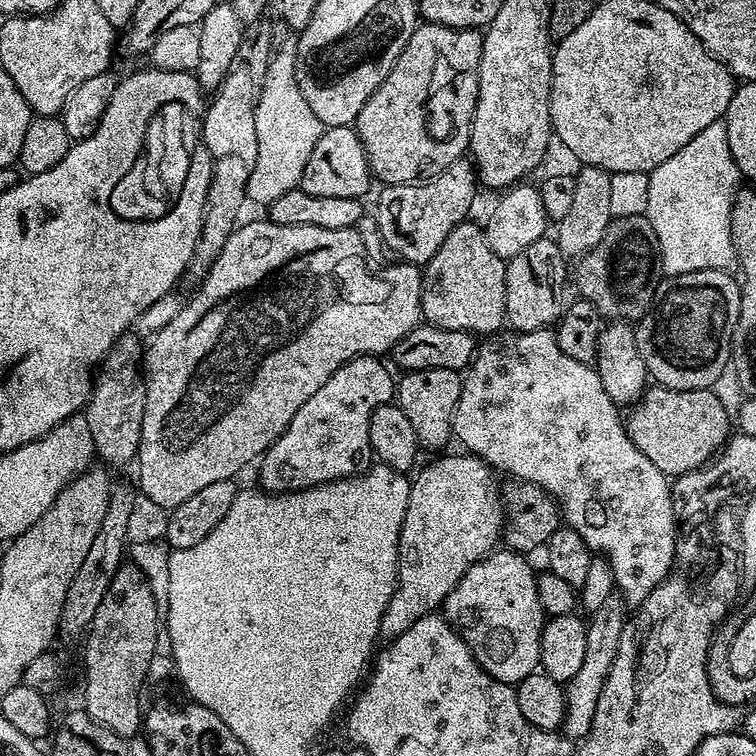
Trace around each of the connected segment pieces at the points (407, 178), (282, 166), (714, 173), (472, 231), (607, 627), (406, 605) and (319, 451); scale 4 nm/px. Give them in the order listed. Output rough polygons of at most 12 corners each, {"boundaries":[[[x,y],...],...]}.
{"boundaries":[[[427,22],[354,125],[381,185],[468,152],[483,35]],[[284,19],[255,108],[247,196],[299,187],[323,132],[297,78]],[[723,120],[648,173],[667,275],[736,264]],[[483,227],[450,230],[420,315],[484,338],[506,324],[505,261]],[[616,594],[591,613],[582,670],[564,689],[562,728],[583,741],[626,623]],[[479,456],[415,473],[381,637],[433,615],[501,543]],[[378,356],[346,362],[259,457],[259,487],[355,476],[394,400]]]}

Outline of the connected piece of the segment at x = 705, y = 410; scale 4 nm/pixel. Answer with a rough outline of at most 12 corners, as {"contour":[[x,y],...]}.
{"contour":[[652,386],[628,436],[669,478],[707,464],[734,424],[712,388]]}

